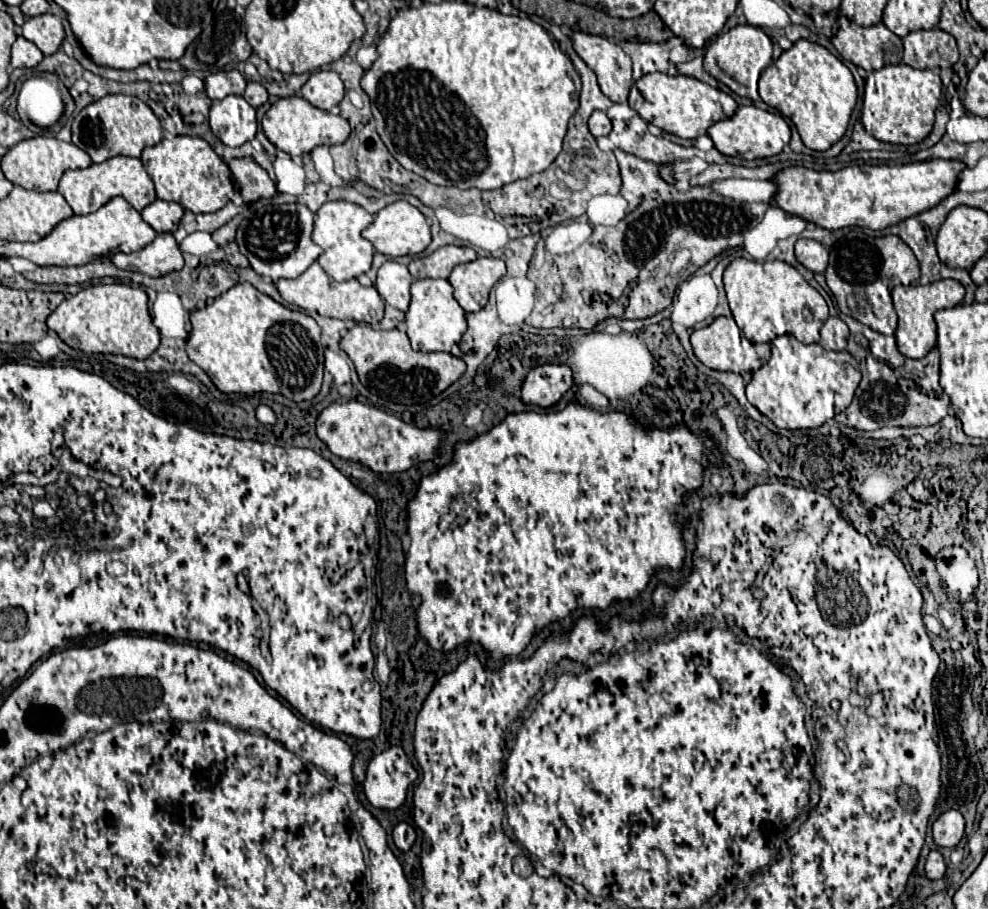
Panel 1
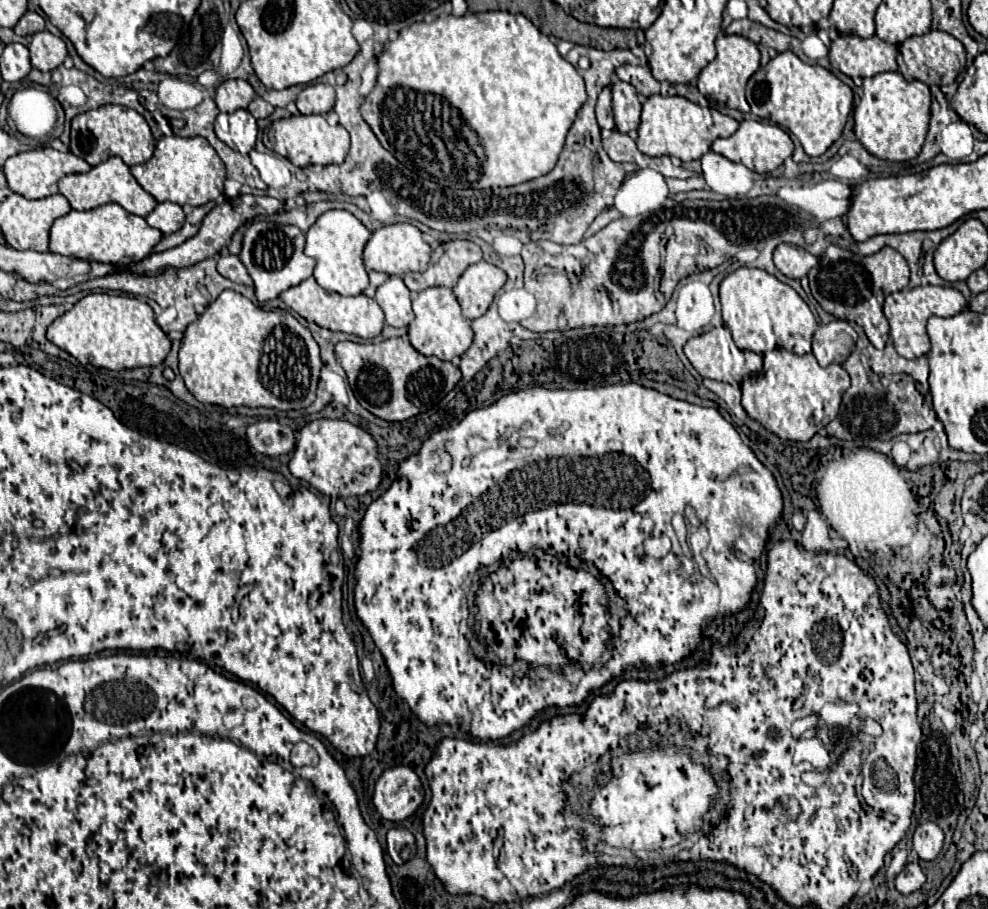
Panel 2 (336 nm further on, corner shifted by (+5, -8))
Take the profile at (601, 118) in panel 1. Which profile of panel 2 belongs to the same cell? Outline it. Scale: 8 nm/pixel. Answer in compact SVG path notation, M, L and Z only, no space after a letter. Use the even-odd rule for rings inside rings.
M606 86L600 96L598 96L598 104L596 104L596 118L600 128L614 128L614 116L612 116L612 94L610 94L610 86Z

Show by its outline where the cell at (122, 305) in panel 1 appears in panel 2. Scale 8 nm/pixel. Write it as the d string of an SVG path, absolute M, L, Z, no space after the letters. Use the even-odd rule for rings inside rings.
M116 294L84 296L72 310L50 324L48 340L72 354L80 364L108 370L158 366L170 352L170 340L156 324L152 308L134 296Z

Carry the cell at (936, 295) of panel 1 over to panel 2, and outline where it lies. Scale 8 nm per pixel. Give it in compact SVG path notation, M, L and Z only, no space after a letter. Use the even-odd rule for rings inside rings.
M918 286L918 288L904 288L885 297L884 315L890 322L890 336L894 348L900 356L912 360L928 354L930 338L926 334L926 320L930 316L956 316L966 308L964 296L950 286Z

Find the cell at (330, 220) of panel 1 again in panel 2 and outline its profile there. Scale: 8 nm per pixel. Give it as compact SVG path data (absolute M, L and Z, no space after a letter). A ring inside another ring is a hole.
M330 210L324 212L314 226L306 232L306 256L316 258L314 278L316 282L328 290L338 292L342 296L356 296L362 294L362 290L368 286L368 274L364 270L362 262L362 250L366 242L370 240L372 232L350 212L346 210Z

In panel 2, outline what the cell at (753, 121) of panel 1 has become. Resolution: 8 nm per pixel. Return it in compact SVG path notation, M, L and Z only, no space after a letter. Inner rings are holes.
M744 120L740 124L740 128L736 130L736 134L728 136L728 138L718 138L712 144L712 150L722 154L724 158L744 164L750 170L758 172L758 174L768 174L774 172L786 158L792 156L794 152L794 144L788 136L786 130L782 130L780 126L772 126L772 124L764 124L764 122L752 122L752 120Z

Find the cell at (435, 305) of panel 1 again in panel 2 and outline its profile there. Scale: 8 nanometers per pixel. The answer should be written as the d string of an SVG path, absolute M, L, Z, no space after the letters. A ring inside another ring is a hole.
M428 288L424 292L418 292L412 300L412 310L416 318L410 324L408 338L420 354L438 356L440 360L454 360L472 346L474 332L470 328L470 320L464 318L460 304L450 288Z

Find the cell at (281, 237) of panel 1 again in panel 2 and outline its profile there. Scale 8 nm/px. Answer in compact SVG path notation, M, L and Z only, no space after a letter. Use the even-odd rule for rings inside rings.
M256 218L248 226L242 242L240 260L246 266L250 278L254 280L258 302L278 298L280 292L298 286L300 282L312 276L316 264L316 260L304 254L304 234L296 226L278 226L268 218Z

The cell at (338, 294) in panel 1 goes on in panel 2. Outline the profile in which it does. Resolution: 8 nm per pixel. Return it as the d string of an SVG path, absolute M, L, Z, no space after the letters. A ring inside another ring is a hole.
M308 278L302 284L284 290L280 294L280 300L288 308L292 308L296 314L306 318L308 322L314 322L314 324L318 324L322 328L328 328L328 330L354 334L354 336L360 336L364 340L376 338L382 332L382 326L384 326L384 312L372 298L366 298L364 294L358 294L358 296L340 296L336 292L330 294L324 288L320 288L314 278Z

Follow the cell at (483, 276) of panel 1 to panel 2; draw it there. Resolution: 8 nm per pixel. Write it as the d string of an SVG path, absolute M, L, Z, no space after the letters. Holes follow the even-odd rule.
M482 260L468 266L452 290L462 306L464 316L468 320L474 320L486 314L496 292L504 286L504 282L506 282L506 272Z

